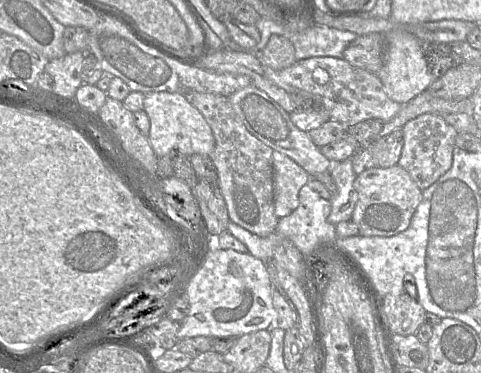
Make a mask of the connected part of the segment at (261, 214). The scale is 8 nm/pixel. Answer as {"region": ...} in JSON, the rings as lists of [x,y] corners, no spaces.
{"region":[[[210,93],[185,94],[190,103],[204,116],[215,138],[215,148],[209,155],[218,174],[218,186],[227,206],[230,221],[259,237],[266,237],[277,227],[279,218],[274,212],[273,149],[253,136],[234,111],[228,96]]]}

